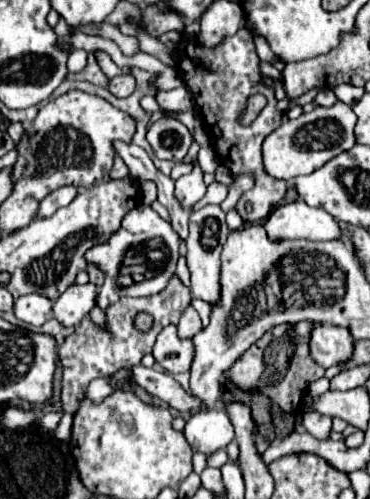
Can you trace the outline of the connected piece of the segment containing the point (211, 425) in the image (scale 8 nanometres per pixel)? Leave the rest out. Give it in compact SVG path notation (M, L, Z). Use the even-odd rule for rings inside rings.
M203 410L195 412L185 424L185 440L193 452L213 454L225 448L233 438L233 424L223 410Z

